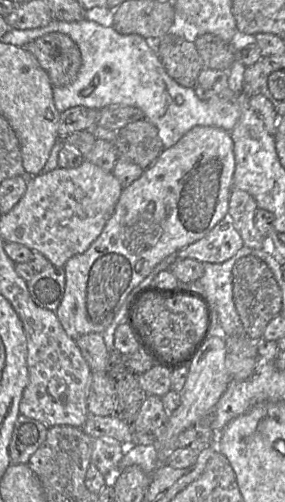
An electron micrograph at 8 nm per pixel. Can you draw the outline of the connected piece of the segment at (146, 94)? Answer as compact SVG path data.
M53 19L48 25L49 33L59 32L69 36L78 46L82 57L82 67L77 79L67 86L53 88L53 100L57 110L62 113L73 107L100 110L107 106L131 106L139 108L145 119L154 124L163 142L164 149L175 145L195 126L213 126L230 132L237 123L241 110L233 102L219 96L199 98L194 89L178 84L166 72L154 46L148 39L136 34L119 34L112 26L102 26L89 19L66 22Z

